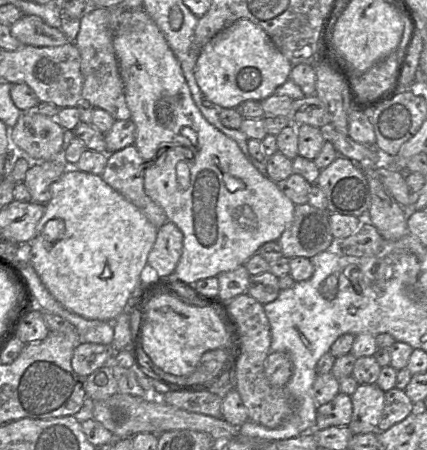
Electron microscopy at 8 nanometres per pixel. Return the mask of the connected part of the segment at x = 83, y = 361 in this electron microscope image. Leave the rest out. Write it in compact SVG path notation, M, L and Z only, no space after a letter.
M83 342L75 348L71 365L79 376L88 377L95 370L109 365L114 359L115 352L111 344Z

